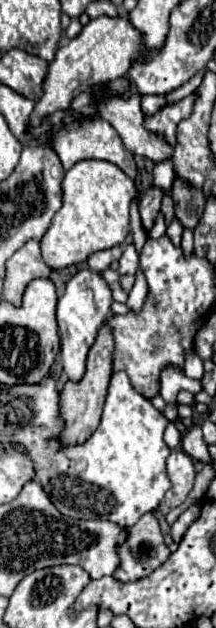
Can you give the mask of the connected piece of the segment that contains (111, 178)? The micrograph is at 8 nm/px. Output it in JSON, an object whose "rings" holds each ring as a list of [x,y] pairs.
{"rings":[[[81,160],[63,180],[63,206],[41,238],[41,256],[53,270],[85,262],[93,252],[121,244],[129,234],[129,204],[135,198],[133,180],[105,160]]]}

